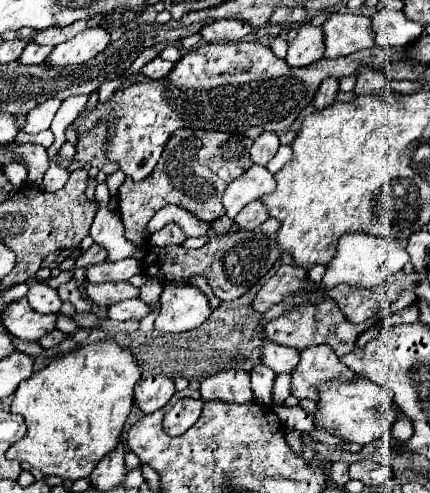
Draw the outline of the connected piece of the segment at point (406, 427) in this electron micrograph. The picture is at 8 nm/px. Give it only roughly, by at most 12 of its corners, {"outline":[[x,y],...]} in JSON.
{"outline":[[404,413],[393,425],[392,433],[403,442],[413,435],[413,425]]}

